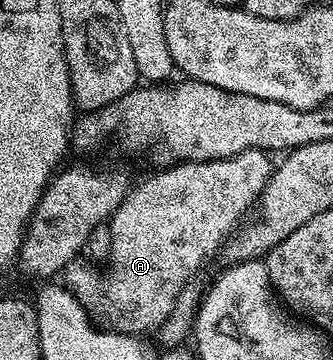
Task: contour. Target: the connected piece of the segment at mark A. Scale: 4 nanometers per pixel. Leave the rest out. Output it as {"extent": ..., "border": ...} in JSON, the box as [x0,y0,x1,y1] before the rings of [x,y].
{"extent":[62,150,274,336],"border":[[[246,150],[241,154],[235,154],[229,158],[218,158],[216,160],[206,160],[205,162],[182,162],[161,169],[159,172],[156,172],[160,174],[154,175],[153,178],[146,179],[141,186],[133,185],[128,193],[124,195],[122,204],[112,213],[110,219],[112,245],[106,259],[106,265],[108,265],[108,267],[106,267],[105,270],[99,270],[98,267],[91,266],[91,264],[96,265],[91,261],[88,261],[89,263],[82,262],[82,260],[72,261],[68,266],[64,267],[62,271],[63,285],[84,305],[84,309],[88,311],[89,315],[91,315],[97,323],[103,324],[109,330],[119,330],[124,334],[140,336],[143,335],[143,330],[152,329],[153,331],[155,328],[158,328],[161,323],[166,320],[166,316],[172,311],[174,304],[178,300],[178,296],[182,293],[185,286],[189,285],[189,283],[195,279],[192,277],[195,276],[196,269],[198,269],[215,250],[217,253],[217,251],[223,247],[224,243],[232,237],[237,227],[245,221],[244,213],[246,213],[251,206],[253,209],[253,207],[257,205],[260,193],[263,192],[264,186],[267,184],[268,178],[274,169],[274,162],[271,162],[268,158],[271,157],[269,157],[265,151]]]}

